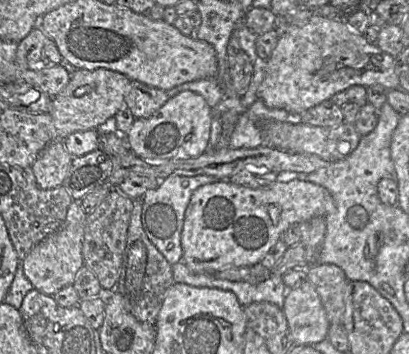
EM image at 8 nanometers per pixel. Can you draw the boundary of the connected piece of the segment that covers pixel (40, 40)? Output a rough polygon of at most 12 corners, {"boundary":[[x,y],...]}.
{"boundary":[[36,27],[18,43],[16,61],[41,70],[62,64],[54,41]]}

